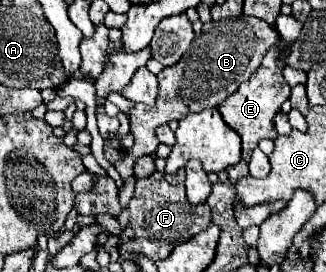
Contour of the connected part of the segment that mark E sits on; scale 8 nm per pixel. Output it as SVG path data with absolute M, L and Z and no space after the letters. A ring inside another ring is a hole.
M280 37L278 45L274 49L270 49L270 53L266 53L266 57L262 59L258 73L254 73L254 77L250 77L250 81L244 81L236 89L236 93L232 93L230 97L226 97L226 101L222 101L222 105L218 105L218 113L224 119L224 123L228 127L234 127L242 139L242 161L238 165L234 165L232 171L228 171L228 177L232 181L240 179L240 175L248 175L248 161L250 161L250 155L256 149L260 139L264 139L264 137L276 139L278 137L278 133L272 125L272 117L280 111L282 103L290 97L290 91L292 91L292 87L282 77L282 69L286 65L288 55L290 55L290 43L286 43ZM278 49L284 49L284 55L280 55Z

